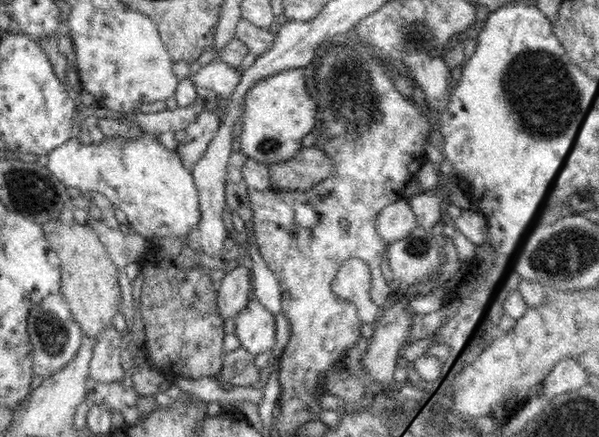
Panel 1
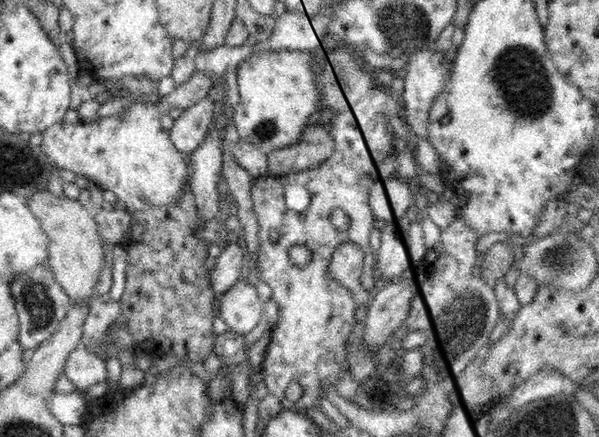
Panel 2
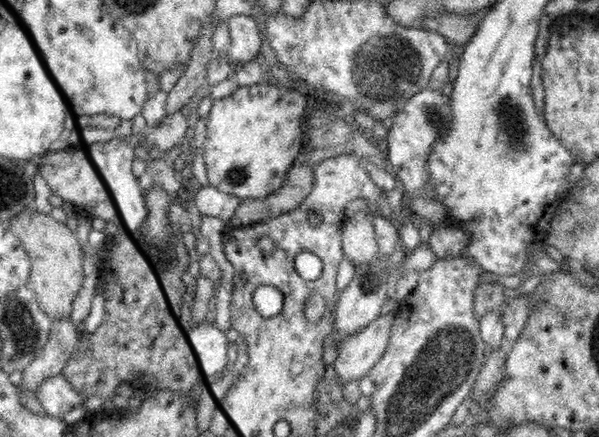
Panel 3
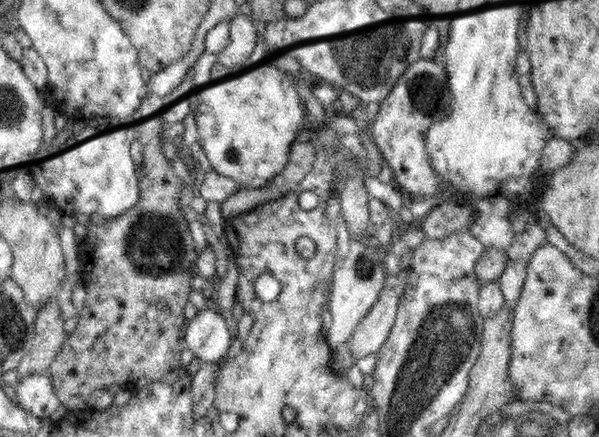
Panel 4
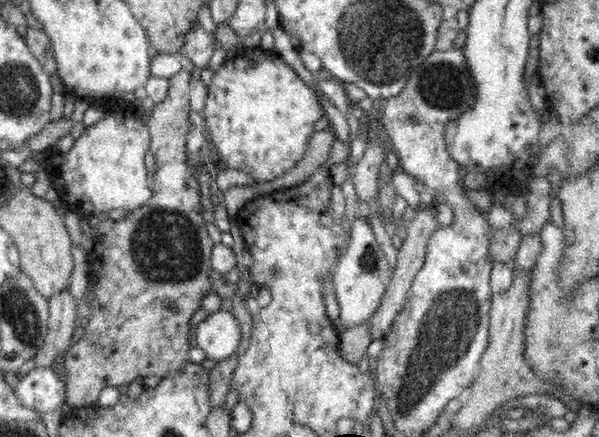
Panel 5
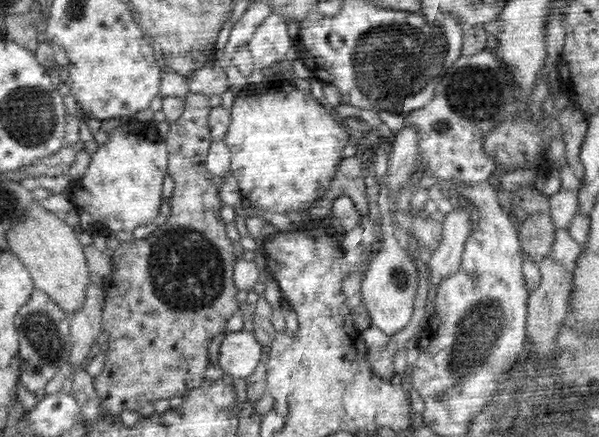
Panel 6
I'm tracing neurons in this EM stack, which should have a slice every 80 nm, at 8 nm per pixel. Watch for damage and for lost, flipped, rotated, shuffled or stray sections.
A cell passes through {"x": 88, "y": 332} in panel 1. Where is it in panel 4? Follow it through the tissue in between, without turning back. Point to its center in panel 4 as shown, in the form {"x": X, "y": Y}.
{"x": 39, "y": 267}

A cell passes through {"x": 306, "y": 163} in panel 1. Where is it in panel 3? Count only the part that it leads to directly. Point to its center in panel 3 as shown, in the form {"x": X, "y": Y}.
{"x": 250, "y": 211}

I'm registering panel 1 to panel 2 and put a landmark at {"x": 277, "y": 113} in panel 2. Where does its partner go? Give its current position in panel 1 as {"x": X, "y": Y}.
{"x": 280, "y": 130}

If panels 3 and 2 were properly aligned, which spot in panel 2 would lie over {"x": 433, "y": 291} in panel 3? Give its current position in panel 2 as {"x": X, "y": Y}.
{"x": 445, "y": 248}

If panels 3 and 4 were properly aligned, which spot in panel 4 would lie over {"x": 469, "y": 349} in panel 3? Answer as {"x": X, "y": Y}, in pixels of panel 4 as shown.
{"x": 470, "y": 329}

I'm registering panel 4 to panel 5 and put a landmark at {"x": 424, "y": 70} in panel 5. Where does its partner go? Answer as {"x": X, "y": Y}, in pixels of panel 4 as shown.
{"x": 411, "y": 77}

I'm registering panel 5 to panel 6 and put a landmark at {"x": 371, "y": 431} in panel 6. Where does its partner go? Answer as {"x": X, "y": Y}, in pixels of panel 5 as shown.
{"x": 334, "y": 420}

